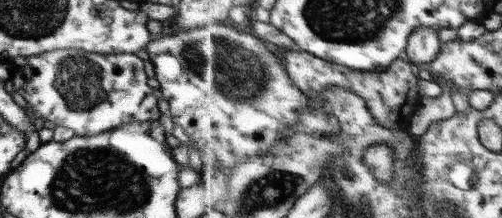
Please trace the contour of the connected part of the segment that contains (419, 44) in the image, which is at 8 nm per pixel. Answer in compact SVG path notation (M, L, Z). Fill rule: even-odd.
M420 27L415 31L406 51L412 62L416 62L416 64L434 63L434 60L441 54L444 45L438 35L439 30L433 27Z

